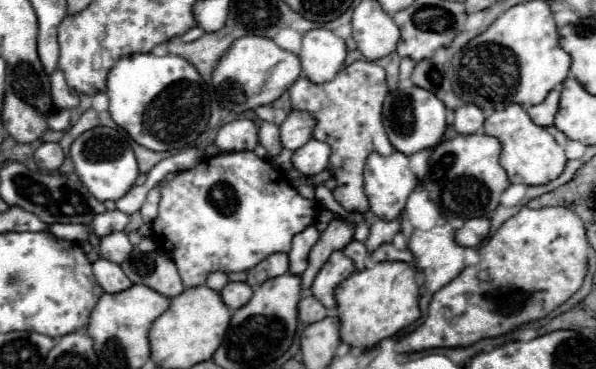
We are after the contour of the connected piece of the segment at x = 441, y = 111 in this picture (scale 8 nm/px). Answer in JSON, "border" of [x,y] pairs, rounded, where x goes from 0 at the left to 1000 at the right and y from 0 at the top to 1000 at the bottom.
{"border":[[[683,236],[649,257],[643,285],[643,339],[659,398],[680,420],[693,420],[706,404],[730,398],[740,382],[750,344],[747,306],[750,290],[727,252],[706,236]]]}

